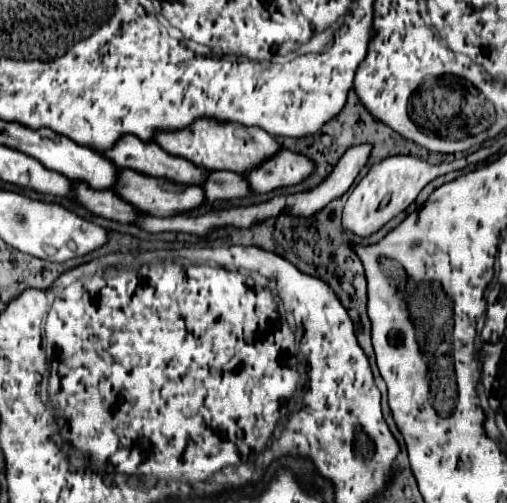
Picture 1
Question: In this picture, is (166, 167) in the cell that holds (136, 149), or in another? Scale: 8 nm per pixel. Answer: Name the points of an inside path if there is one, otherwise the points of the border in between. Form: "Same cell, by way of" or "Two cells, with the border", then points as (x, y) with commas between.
Same cell, by way of (152, 169)

